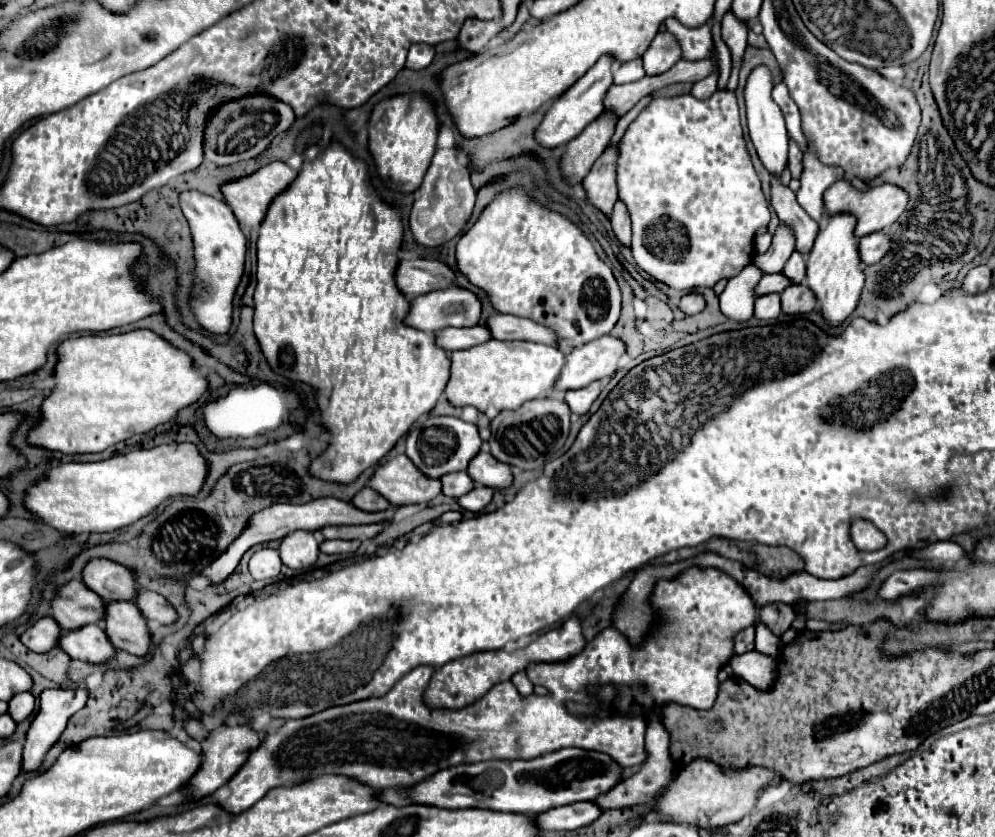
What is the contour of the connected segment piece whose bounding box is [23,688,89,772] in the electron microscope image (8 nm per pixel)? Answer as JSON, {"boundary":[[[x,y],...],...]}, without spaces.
{"boundary":[[[51,688],[51,690],[41,692],[39,712],[37,712],[35,720],[31,722],[31,728],[29,728],[25,744],[23,744],[23,768],[25,770],[31,772],[31,770],[37,770],[41,766],[45,754],[53,748],[53,744],[63,734],[63,730],[67,726],[67,720],[85,706],[87,696],[89,696],[87,688]]]}

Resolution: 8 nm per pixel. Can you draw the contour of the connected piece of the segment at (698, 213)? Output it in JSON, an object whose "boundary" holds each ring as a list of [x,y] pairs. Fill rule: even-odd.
{"boundary":[[[729,90],[715,92],[709,100],[697,100],[691,94],[651,100],[641,110],[641,114],[629,124],[629,128],[625,130],[625,134],[617,146],[617,152],[619,152],[617,154],[619,200],[625,202],[629,214],[631,214],[631,226],[633,226],[631,252],[633,252],[633,258],[641,270],[645,270],[651,278],[667,284],[673,290],[695,290],[695,288],[711,288],[723,278],[729,280],[729,278],[737,276],[737,272],[741,272],[741,268],[745,268],[747,264],[753,262],[753,258],[755,258],[755,248],[753,248],[755,232],[761,226],[769,224],[771,214],[769,214],[769,206],[767,206],[767,200],[762,190],[761,180],[755,174],[751,156],[747,152],[747,146],[745,146],[743,130],[739,124],[739,108],[737,108],[737,100],[735,100],[733,92],[729,92]]]}

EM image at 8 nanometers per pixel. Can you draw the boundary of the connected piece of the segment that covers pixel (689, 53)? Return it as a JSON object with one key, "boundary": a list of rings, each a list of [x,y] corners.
{"boundary":[[[675,18],[667,20],[667,32],[671,32],[681,48],[683,60],[705,60],[713,54],[713,40],[711,30],[701,28],[687,28],[679,24]]]}

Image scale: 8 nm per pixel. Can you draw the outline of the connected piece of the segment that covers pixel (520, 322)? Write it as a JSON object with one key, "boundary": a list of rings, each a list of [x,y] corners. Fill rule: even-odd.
{"boundary":[[[493,314],[487,318],[485,326],[489,328],[491,336],[497,340],[529,340],[529,342],[541,342],[541,344],[555,344],[555,334],[541,326],[535,324],[533,320],[527,318],[517,318],[509,314]]]}

